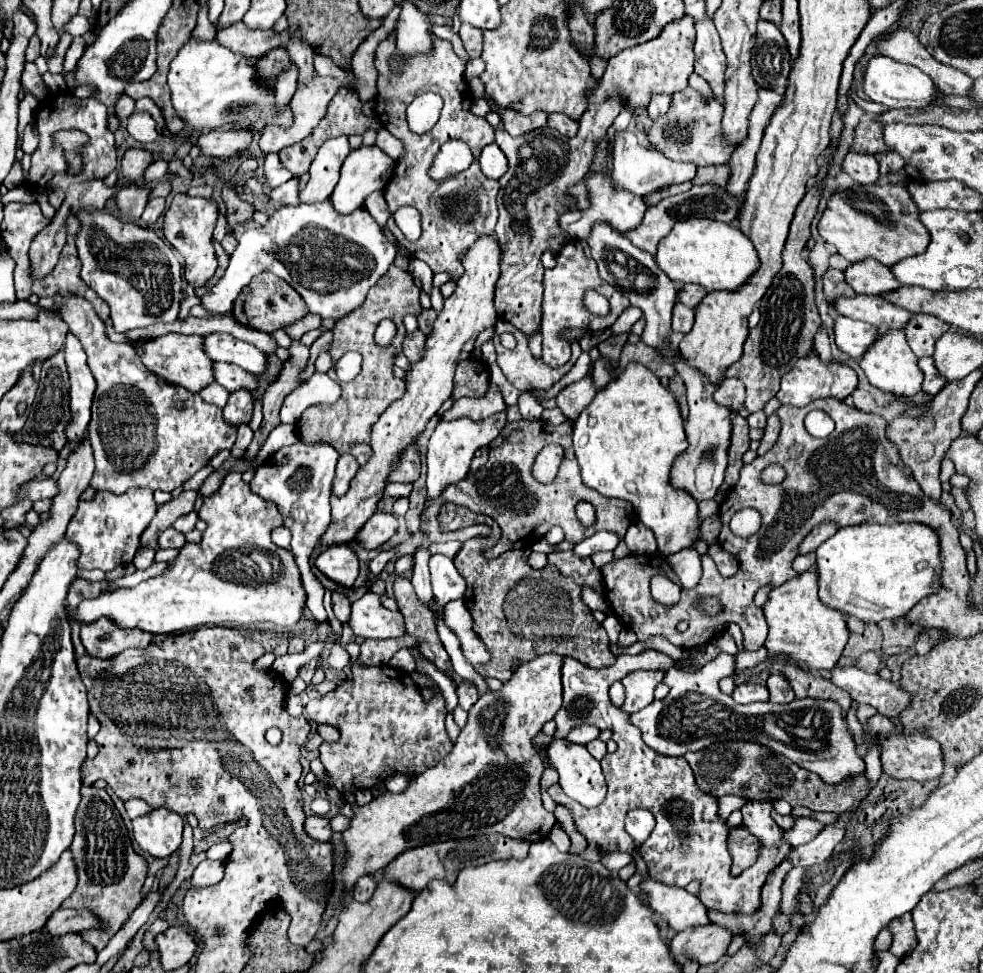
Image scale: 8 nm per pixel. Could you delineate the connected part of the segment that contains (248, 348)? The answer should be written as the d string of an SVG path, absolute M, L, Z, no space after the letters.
M210 334L204 338L204 346L206 354L210 354L214 362L236 364L250 372L252 376L262 376L266 370L268 354L264 354L262 350L248 342L236 340L230 334Z

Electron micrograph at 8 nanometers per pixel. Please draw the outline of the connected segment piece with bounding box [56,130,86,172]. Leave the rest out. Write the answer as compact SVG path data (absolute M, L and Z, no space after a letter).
M80 130L58 132L56 134L56 142L66 150L66 158L70 160L70 170L72 172L78 172L78 168L82 164L82 158L76 154L76 150L86 144L86 134L82 134Z

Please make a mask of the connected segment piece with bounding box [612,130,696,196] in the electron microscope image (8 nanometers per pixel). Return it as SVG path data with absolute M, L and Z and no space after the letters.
M622 130L616 132L614 136L614 164L612 164L612 182L614 186L618 186L620 190L630 190L636 196L644 196L660 186L666 184L682 184L692 180L696 174L696 166L688 164L688 162L674 162L664 158L662 154L658 154L652 148L642 148L638 144L636 134Z

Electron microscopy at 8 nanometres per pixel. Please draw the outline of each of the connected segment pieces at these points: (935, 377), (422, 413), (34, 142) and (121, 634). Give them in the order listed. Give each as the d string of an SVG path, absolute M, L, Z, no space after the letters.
M920 358L920 360L918 360L918 366L920 366L920 370L924 372L922 390L924 390L930 398L934 398L934 396L948 384L948 380L942 378L942 374L940 374L938 368L934 366L934 360L932 360L932 358Z
M482 236L480 240L476 240L476 244L462 258L466 272L460 280L456 280L454 294L444 300L444 308L432 324L432 334L426 336L424 356L408 370L404 370L406 390L402 398L394 400L372 426L372 458L364 466L360 466L358 474L350 482L350 490L344 496L330 496L332 520L326 528L326 534L322 534L320 538L322 546L348 544L356 536L364 522L376 512L378 502L384 496L388 474L392 472L394 462L404 454L410 444L416 442L416 438L424 432L426 424L438 412L444 400L452 396L456 364L472 354L476 336L484 328L496 324L498 314L494 310L494 286L500 276L500 258L502 250L494 236Z
M32 122L32 124L28 124L26 130L24 130L22 150L24 150L24 154L32 154L32 152L36 150L36 146L38 146L38 130L36 130L36 126L34 126L34 122Z
M102 618L94 624L82 626L80 638L86 654L110 660L128 648L146 648L154 636L142 630L120 630L116 624Z

